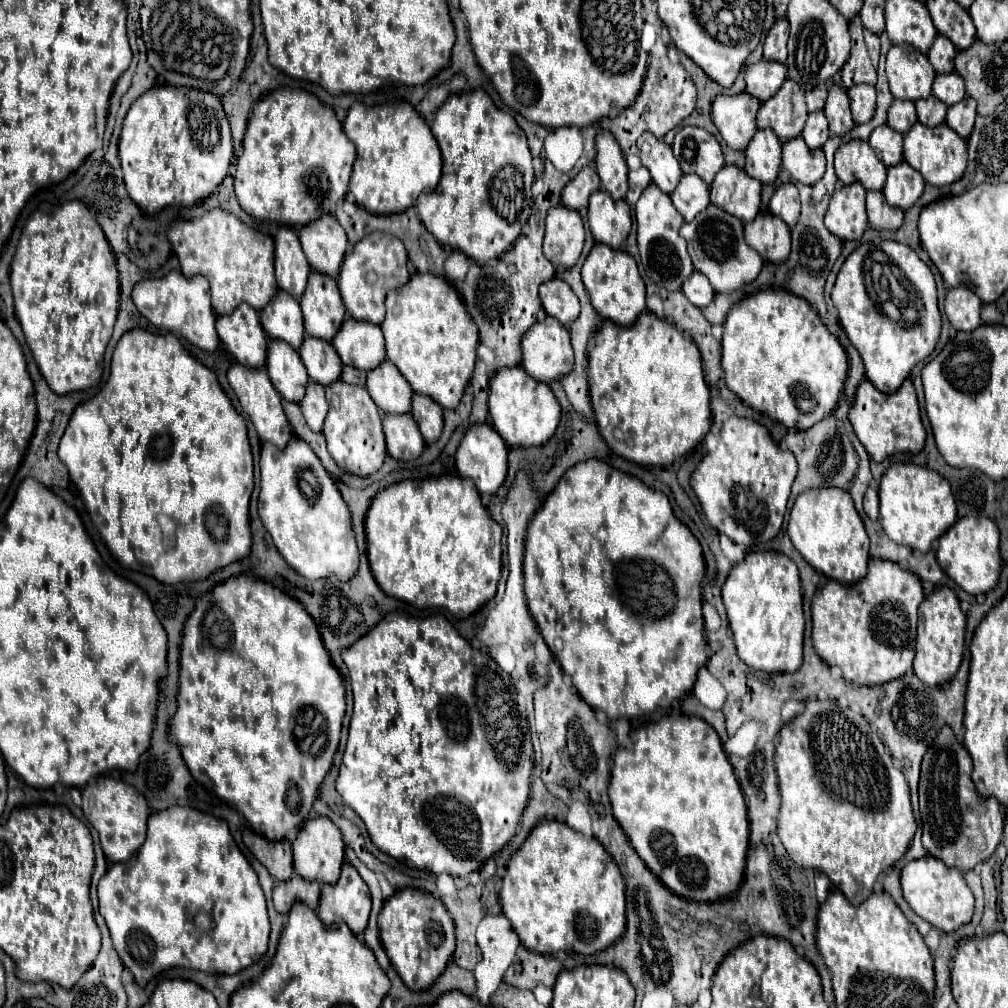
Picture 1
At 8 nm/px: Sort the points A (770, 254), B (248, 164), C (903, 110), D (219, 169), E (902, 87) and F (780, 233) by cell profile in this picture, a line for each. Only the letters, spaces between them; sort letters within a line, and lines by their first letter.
A F
B
C
D
E

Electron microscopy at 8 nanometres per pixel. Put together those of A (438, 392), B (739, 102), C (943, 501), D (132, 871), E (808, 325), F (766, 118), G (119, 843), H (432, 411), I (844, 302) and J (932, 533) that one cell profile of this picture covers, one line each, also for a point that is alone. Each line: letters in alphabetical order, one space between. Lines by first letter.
A
B
C J
D
E
F
G
H
I

